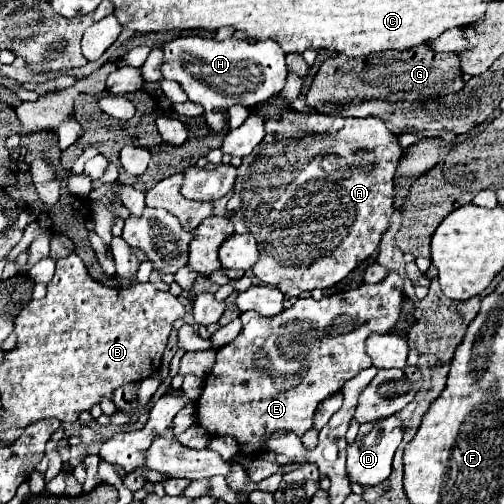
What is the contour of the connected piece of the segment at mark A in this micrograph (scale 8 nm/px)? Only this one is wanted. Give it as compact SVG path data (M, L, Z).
M273 108L267 114L269 114L269 118L265 122L267 134L265 134L263 142L247 158L243 158L241 166L237 168L233 196L227 202L227 218L231 218L233 226L249 226L247 232L253 232L259 242L259 258L257 258L255 266L251 268L253 274L263 284L273 284L289 298L297 298L301 292L307 292L307 290L311 292L315 288L323 290L323 288L329 288L329 286L341 282L361 260L369 258L375 252L375 248L381 240L381 234L387 230L389 218L393 214L393 176L395 176L395 164L401 158L403 150L395 142L393 132L389 132L379 118L339 118L339 116L319 114L319 112L303 114L303 112L295 112L291 108Z

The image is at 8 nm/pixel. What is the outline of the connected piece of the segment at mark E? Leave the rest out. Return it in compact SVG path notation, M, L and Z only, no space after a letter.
M389 272L377 284L363 284L329 298L299 298L289 310L283 310L273 318L243 312L243 328L239 336L217 350L215 366L209 372L203 392L197 400L197 423L211 434L235 436L239 450L251 456L267 450L267 432L291 430L297 436L303 436L305 430L313 428L313 414L319 402L339 392L347 380L371 366L371 358L365 354L365 338L373 332L389 332L395 326L401 312L401 298L403 278L397 272Z

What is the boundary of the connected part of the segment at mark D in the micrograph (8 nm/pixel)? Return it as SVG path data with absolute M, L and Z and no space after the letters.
M389 416L377 422L365 422L359 428L359 434L353 444L347 446L347 476L351 482L357 484L377 484L389 478L391 474L391 460L397 446L403 440L403 422Z

